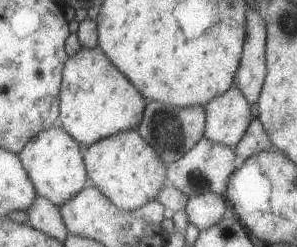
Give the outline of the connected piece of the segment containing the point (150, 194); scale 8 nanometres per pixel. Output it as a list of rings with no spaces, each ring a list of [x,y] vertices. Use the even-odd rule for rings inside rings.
[[[139,130],[99,140],[90,145],[84,155],[91,183],[122,210],[135,211],[145,207],[150,201],[155,201],[168,184],[168,164]]]

